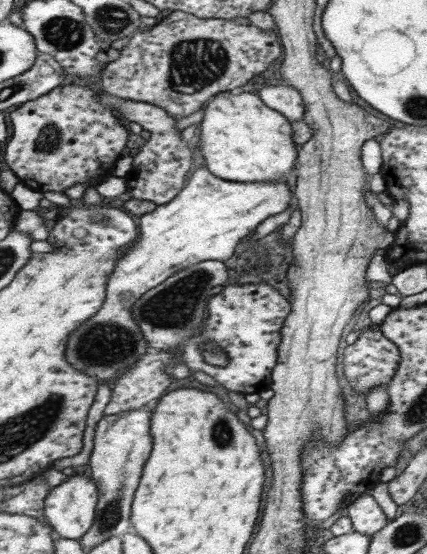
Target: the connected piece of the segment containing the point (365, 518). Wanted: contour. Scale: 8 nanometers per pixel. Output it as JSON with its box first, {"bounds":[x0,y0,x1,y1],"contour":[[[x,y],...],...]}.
{"bounds":[346,493,387,536],"contour":[[[369,493],[357,496],[346,508],[352,531],[357,533],[372,536],[387,524],[385,514]]]}

